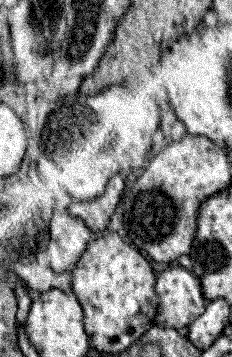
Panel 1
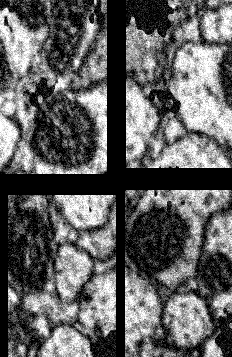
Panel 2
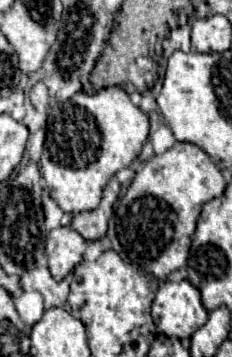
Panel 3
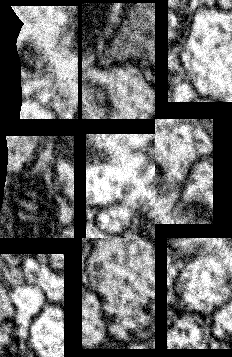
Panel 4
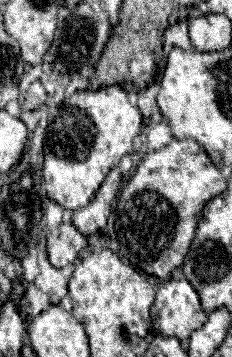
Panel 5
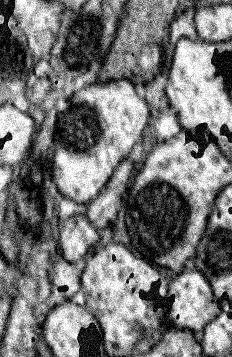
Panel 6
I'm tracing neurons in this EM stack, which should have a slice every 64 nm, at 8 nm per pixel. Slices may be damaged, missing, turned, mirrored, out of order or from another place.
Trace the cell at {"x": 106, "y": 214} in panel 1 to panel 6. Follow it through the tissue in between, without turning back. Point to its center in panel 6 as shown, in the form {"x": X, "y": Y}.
{"x": 102, "y": 210}

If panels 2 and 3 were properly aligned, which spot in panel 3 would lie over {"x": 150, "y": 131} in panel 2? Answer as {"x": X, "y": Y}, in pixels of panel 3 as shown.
{"x": 141, "y": 142}

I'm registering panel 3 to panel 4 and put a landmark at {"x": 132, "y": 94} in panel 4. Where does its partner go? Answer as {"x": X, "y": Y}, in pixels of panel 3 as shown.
{"x": 119, "y": 118}

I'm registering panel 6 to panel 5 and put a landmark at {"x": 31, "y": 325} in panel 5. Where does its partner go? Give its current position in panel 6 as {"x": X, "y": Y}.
{"x": 45, "y": 320}

